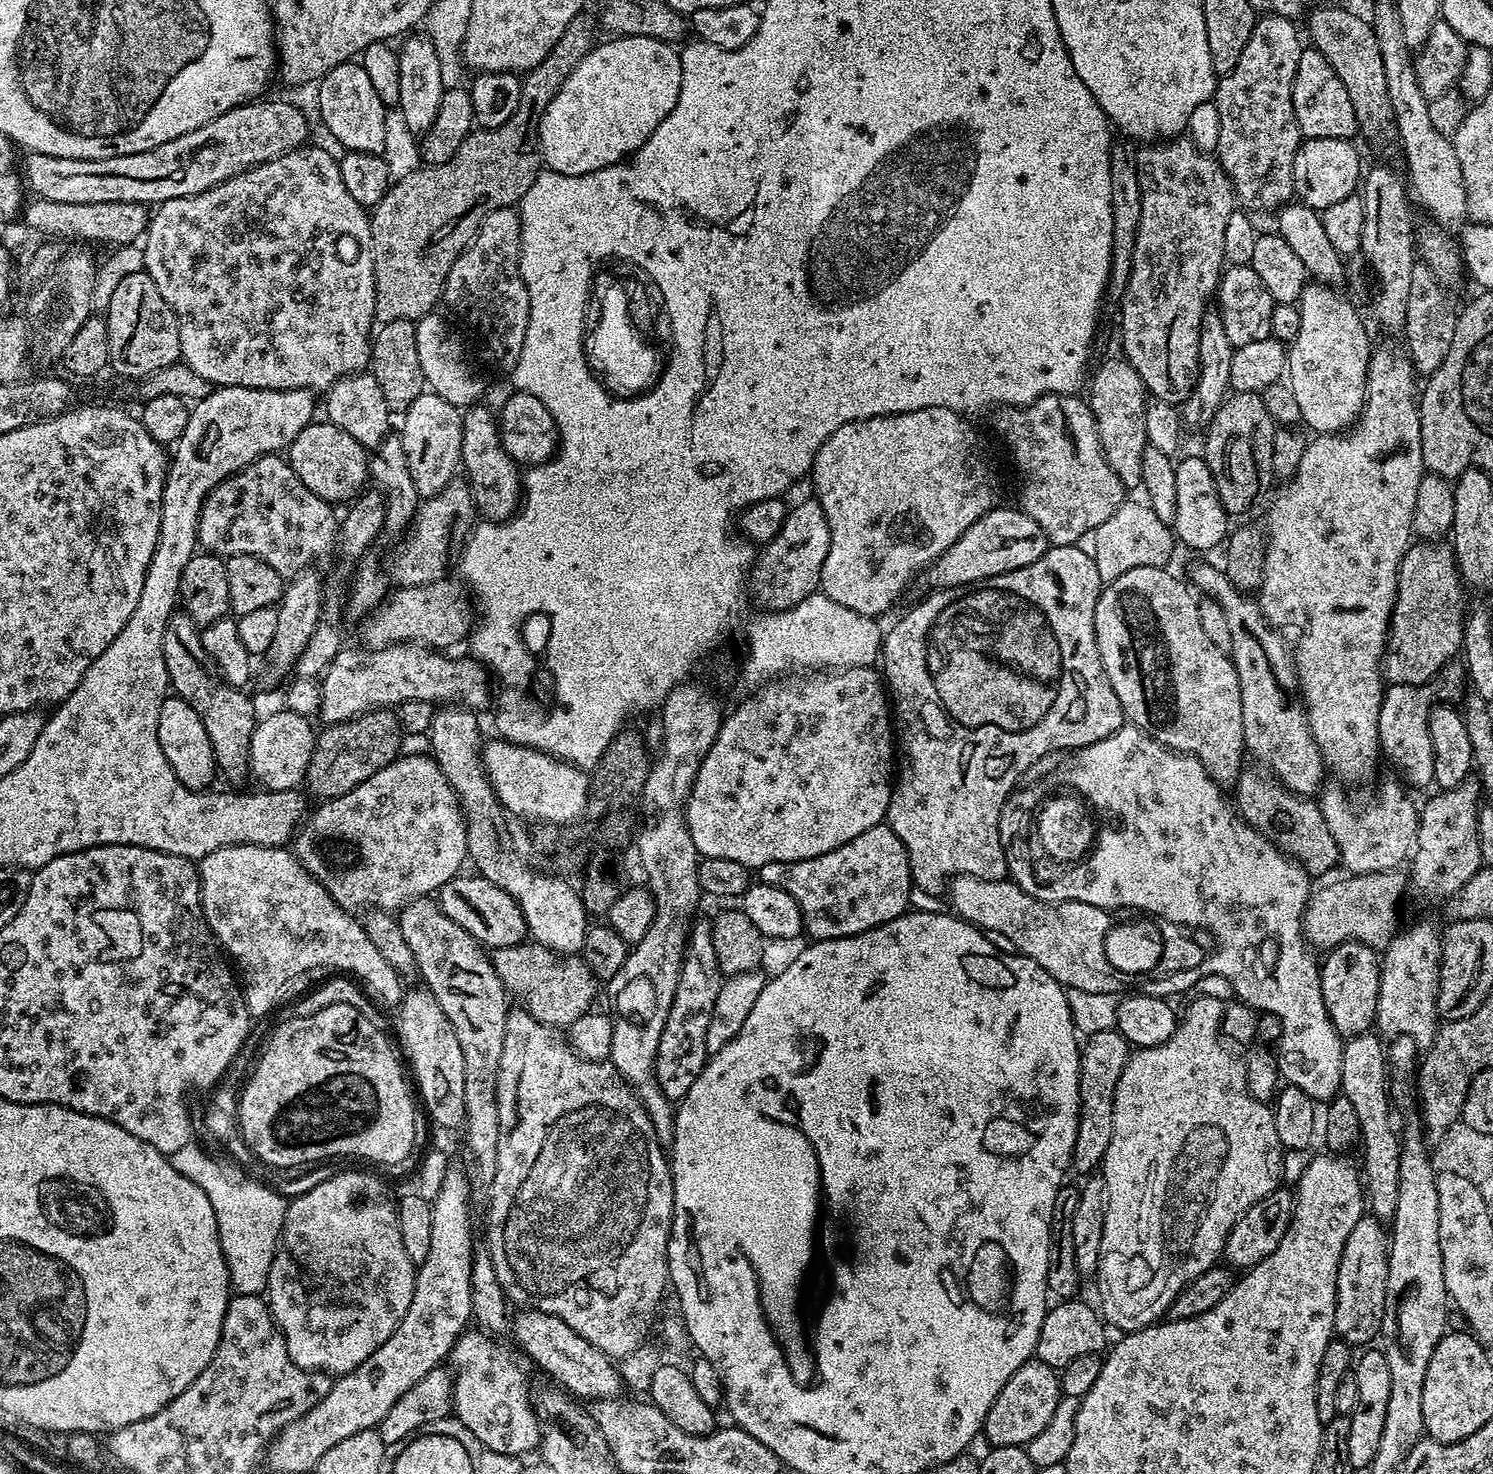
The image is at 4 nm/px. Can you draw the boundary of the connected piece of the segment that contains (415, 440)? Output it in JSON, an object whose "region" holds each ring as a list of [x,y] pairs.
{"region":[[[425,390],[402,414],[404,420],[398,429],[402,442],[402,450],[406,450],[406,466],[410,470],[410,478],[414,478],[414,490],[422,498],[438,494],[451,480],[457,479],[458,469],[461,467],[460,455],[462,454],[462,422],[464,421],[461,409],[455,408],[446,398],[438,398],[431,390]]]}

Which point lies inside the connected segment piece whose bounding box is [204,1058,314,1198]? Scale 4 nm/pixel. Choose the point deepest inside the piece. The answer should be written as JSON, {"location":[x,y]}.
{"location":[221,1116]}

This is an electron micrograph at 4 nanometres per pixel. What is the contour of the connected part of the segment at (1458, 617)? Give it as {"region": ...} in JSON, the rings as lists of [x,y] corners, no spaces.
{"region":[[[1413,542],[1409,544],[1406,554],[1400,563],[1400,569],[1396,575],[1396,601],[1392,607],[1392,618],[1388,621],[1388,646],[1384,649],[1384,662],[1382,672],[1391,683],[1425,684],[1439,674],[1443,666],[1455,661],[1461,655],[1464,642],[1464,617],[1466,615],[1466,603],[1464,604],[1465,585],[1460,579],[1460,571],[1456,565],[1456,555],[1452,552],[1451,543],[1448,542]]]}

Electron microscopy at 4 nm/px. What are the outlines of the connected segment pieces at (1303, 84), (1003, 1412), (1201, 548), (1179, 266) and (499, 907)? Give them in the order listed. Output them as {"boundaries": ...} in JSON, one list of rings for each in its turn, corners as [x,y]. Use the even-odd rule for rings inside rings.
{"boundaries":[[[[1311,46],[1305,47],[1298,58],[1292,97],[1301,137],[1309,140],[1314,138],[1347,140],[1357,135],[1354,106],[1350,106],[1350,98],[1346,95],[1346,86],[1342,86],[1342,78],[1334,74],[1330,62],[1326,62],[1324,55]]],[[[1035,1358],[1028,1360],[1018,1366],[1014,1374],[1010,1374],[1010,1382],[1006,1382],[998,1398],[994,1398],[994,1406],[990,1406],[990,1414],[986,1414],[982,1429],[983,1439],[988,1439],[989,1445],[998,1448],[1015,1444],[1028,1445],[1046,1427],[1046,1422],[1050,1422],[1061,1395],[1057,1369],[1046,1366],[1046,1362]]],[[[1196,454],[1179,461],[1175,467],[1177,512],[1170,525],[1175,539],[1196,552],[1208,552],[1216,547],[1219,549],[1230,531],[1230,517],[1222,506],[1222,498],[1218,498],[1218,486],[1214,486],[1214,474],[1210,474],[1210,466],[1206,466],[1203,455]]],[[[1184,139],[1148,142],[1141,147],[1144,149],[1136,152],[1138,186],[1142,190],[1142,218],[1138,221],[1138,238],[1134,238],[1130,278],[1123,298],[1118,301],[1123,359],[1138,370],[1138,378],[1142,378],[1144,387],[1155,399],[1177,406],[1183,405],[1192,393],[1200,373],[1198,334],[1226,267],[1226,225],[1230,223],[1230,214],[1238,208],[1236,193],[1232,191],[1230,178],[1222,170],[1219,159],[1212,154],[1207,156],[1202,149],[1195,148]]],[[[461,874],[442,885],[438,893],[440,909],[452,922],[458,922],[458,926],[462,926],[462,930],[466,930],[466,934],[470,934],[485,949],[525,943],[528,927],[518,902],[514,902],[506,890],[494,886],[486,877],[471,875]]]]}

